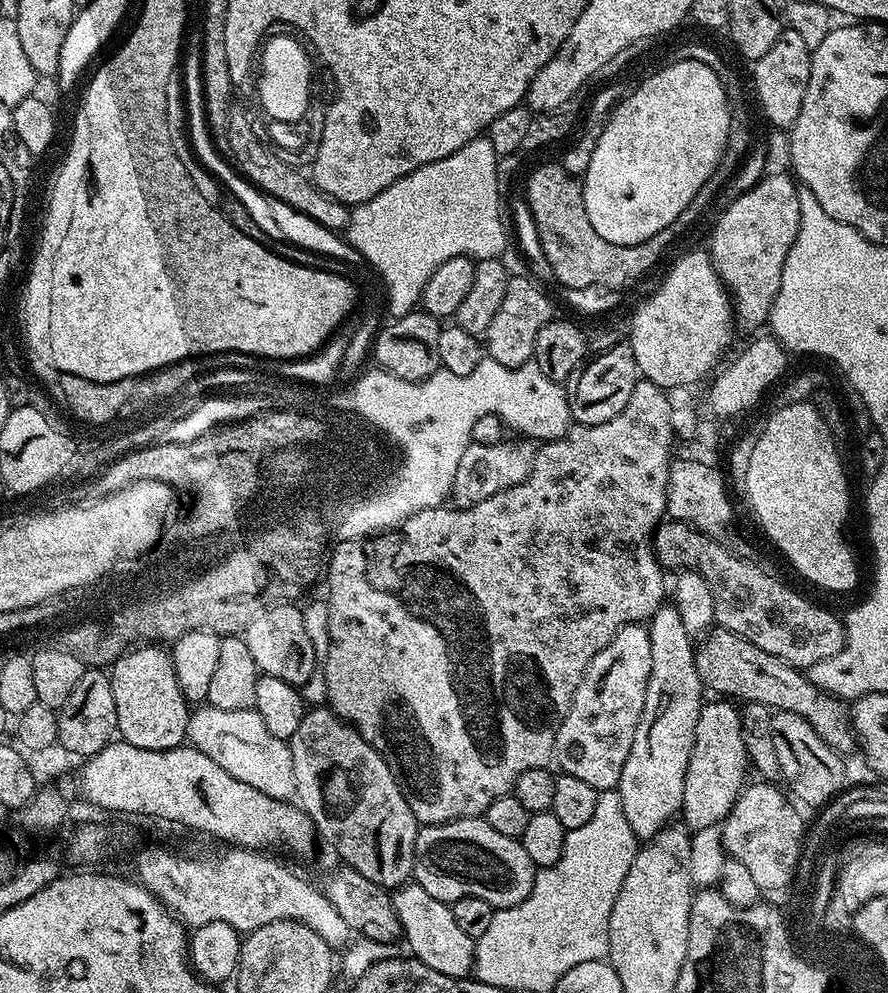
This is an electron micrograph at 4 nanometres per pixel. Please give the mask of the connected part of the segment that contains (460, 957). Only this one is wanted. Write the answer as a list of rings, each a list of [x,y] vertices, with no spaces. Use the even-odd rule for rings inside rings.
[[[412,882],[401,887],[392,896],[392,905],[400,920],[400,931],[403,939],[408,939],[411,955],[417,960],[426,962],[433,970],[447,976],[467,977],[474,968],[474,940],[465,934],[454,922],[454,914],[449,905],[443,904],[438,898],[430,898],[426,890]]]

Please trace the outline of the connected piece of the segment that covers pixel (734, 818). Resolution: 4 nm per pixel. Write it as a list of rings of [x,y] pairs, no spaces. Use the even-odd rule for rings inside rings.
[[[772,782],[764,783],[768,784],[749,783],[743,789],[730,814],[724,819],[723,842],[725,853],[731,859],[742,862],[742,866],[750,870],[754,882],[758,882],[760,889],[768,893],[793,883],[802,855],[806,820],[804,824],[800,817],[801,809],[783,791],[780,793]]]

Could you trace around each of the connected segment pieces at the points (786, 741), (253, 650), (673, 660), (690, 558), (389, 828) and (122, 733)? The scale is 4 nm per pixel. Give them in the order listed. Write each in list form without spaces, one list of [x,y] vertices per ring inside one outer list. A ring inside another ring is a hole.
[[[773,711],[772,737],[774,738],[779,779],[782,778],[788,783],[787,791],[801,805],[823,806],[834,799],[839,792],[844,791],[846,787],[846,781],[844,781],[845,757],[830,746],[826,746],[826,742],[822,742],[822,738],[818,738],[814,726],[810,726],[810,722],[806,722],[806,718],[793,712]]]
[[[295,603],[276,604],[252,618],[242,635],[250,654],[254,654],[257,669],[265,676],[282,678],[297,686],[305,686],[318,672],[318,649],[308,633],[305,613],[296,609]]]
[[[665,606],[653,614],[648,637],[652,669],[650,682],[646,686],[646,702],[634,734],[634,746],[630,746],[618,785],[622,814],[626,814],[626,822],[630,822],[630,830],[634,830],[640,842],[667,828],[675,817],[672,815],[675,812],[677,815],[682,809],[687,763],[694,750],[695,726],[706,696],[706,689],[696,669],[693,637],[682,626],[674,607]]]
[[[669,519],[656,529],[654,537],[656,559],[665,569],[692,569],[704,576],[713,594],[715,623],[730,630],[782,658],[801,670],[814,666],[814,662],[832,660],[844,645],[844,621],[820,604],[811,604],[768,572],[763,572],[751,559],[735,556],[729,548],[714,538],[702,534],[691,524]]]
[[[327,706],[309,707],[305,711],[298,730],[288,741],[288,749],[294,758],[296,800],[311,818],[319,839],[324,839],[344,859],[341,861],[362,874],[362,878],[370,878],[370,882],[389,890],[407,885],[412,876],[412,863],[416,861],[418,821],[408,804],[406,792],[400,789],[401,781],[393,765],[374,750],[374,746],[367,744],[360,732]]]
[[[149,642],[131,649],[111,665],[114,710],[118,710],[119,739],[142,750],[170,750],[185,743],[190,702],[180,689],[169,649]]]

